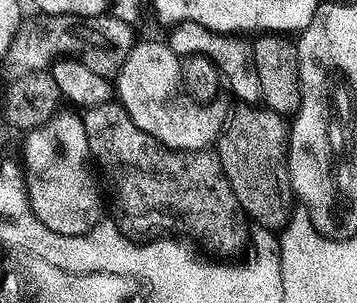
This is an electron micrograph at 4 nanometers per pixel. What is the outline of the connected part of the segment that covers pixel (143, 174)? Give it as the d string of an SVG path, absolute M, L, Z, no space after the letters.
M118 102L82 109L81 115L91 159L111 187L115 212L119 215L117 223L122 231L135 238L159 238L164 234L188 236L183 238L196 240L191 242L204 244L215 252L235 252L247 236L249 240L248 217L237 202L237 194L233 194L233 186L229 186L229 178L225 178L225 170L214 151L181 152L166 148L137 127Z

